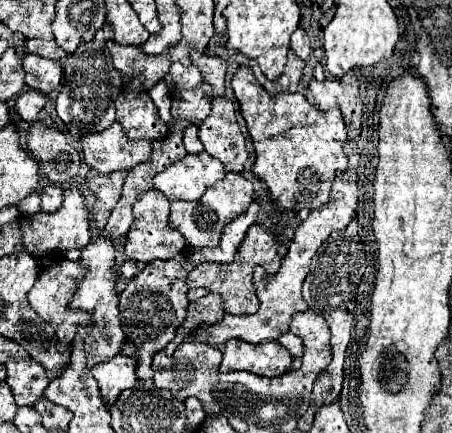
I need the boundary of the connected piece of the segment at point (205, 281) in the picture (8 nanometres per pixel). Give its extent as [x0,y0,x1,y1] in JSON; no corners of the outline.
[186,223,282,315]

